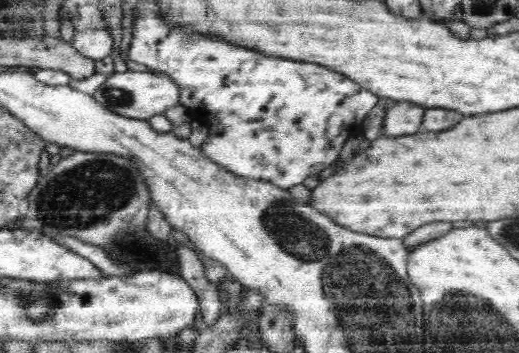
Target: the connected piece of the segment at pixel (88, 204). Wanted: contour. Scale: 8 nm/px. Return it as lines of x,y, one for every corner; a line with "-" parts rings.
76,150
75,154
59,160
51,172
37,180
37,184
26,199
27,214
22,216
21,228
39,231
45,236
59,233
81,238
90,244
104,246
106,243
116,246
120,232
143,230
149,212
150,182
135,157
121,155
116,152

